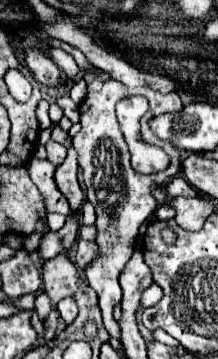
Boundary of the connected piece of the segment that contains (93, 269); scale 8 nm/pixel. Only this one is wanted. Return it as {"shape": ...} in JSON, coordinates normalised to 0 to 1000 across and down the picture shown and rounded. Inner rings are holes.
{"shape":[[[399,209],[390,220],[399,220],[399,270],[372,292],[372,365],[335,382],[335,409],[362,426],[362,465],[381,471],[399,560],[436,577],[436,593],[445,593],[436,677],[454,682],[454,710],[390,744],[390,766],[399,766],[399,788],[436,805],[436,816],[454,827],[454,855],[463,855],[482,916],[500,922],[509,939],[555,944],[546,905],[518,889],[518,855],[537,844],[555,844],[546,766],[555,766],[573,733],[592,727],[592,716],[610,710],[619,666],[628,666],[647,621],[665,610],[683,610],[683,599],[729,571],[711,560],[711,549],[693,543],[693,521],[702,515],[739,521],[739,515],[775,510],[775,499],[794,499],[794,487],[812,487],[821,471],[830,471],[830,426],[784,398],[757,398],[748,387],[720,387],[720,376],[702,376],[702,365],[683,359],[683,331],[748,320],[766,309],[812,315],[812,309],[830,309],[839,287],[830,287],[830,270],[803,265],[803,259],[748,265],[748,259],[720,259],[683,242],[592,248],[528,220],[463,231],[427,209]],[[619,259],[665,265],[683,276],[683,315],[665,320],[665,348],[656,348],[656,365],[647,365],[656,387],[674,398],[729,404],[739,415],[757,415],[784,432],[784,460],[748,482],[647,487],[592,454],[592,415],[583,415],[583,398],[564,387],[564,370],[555,370],[537,326],[528,326],[528,292],[537,292],[546,276],[619,265]]]}

